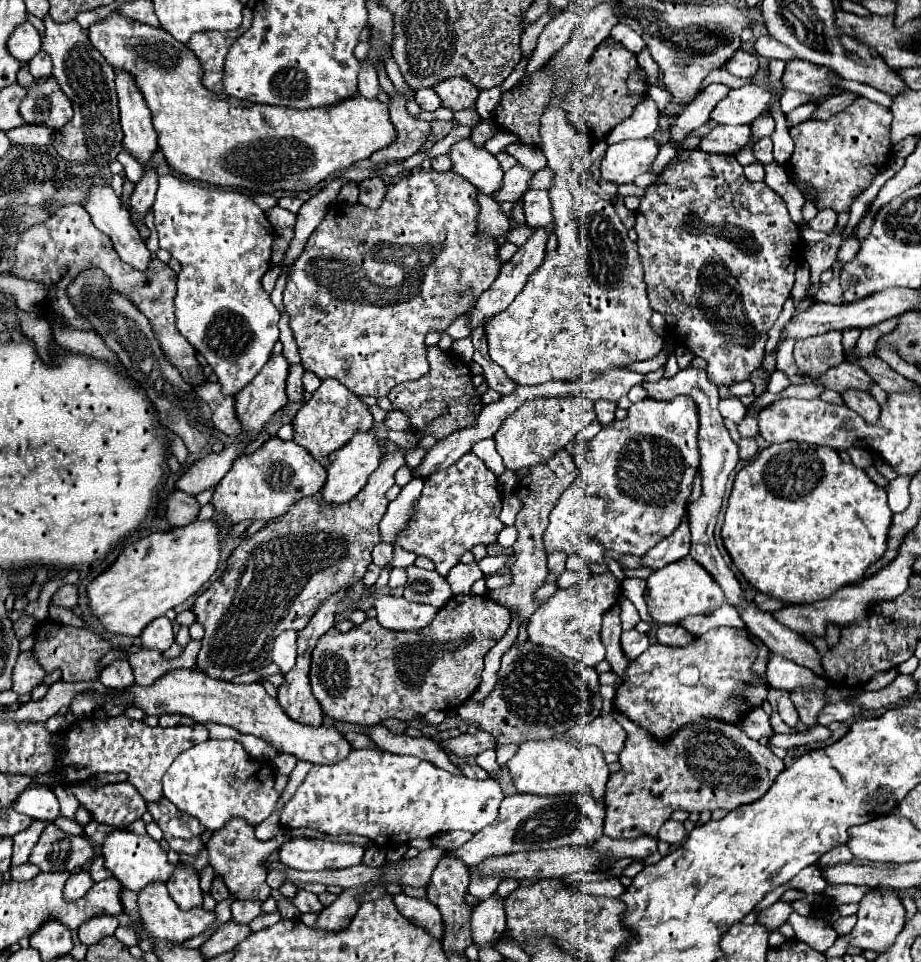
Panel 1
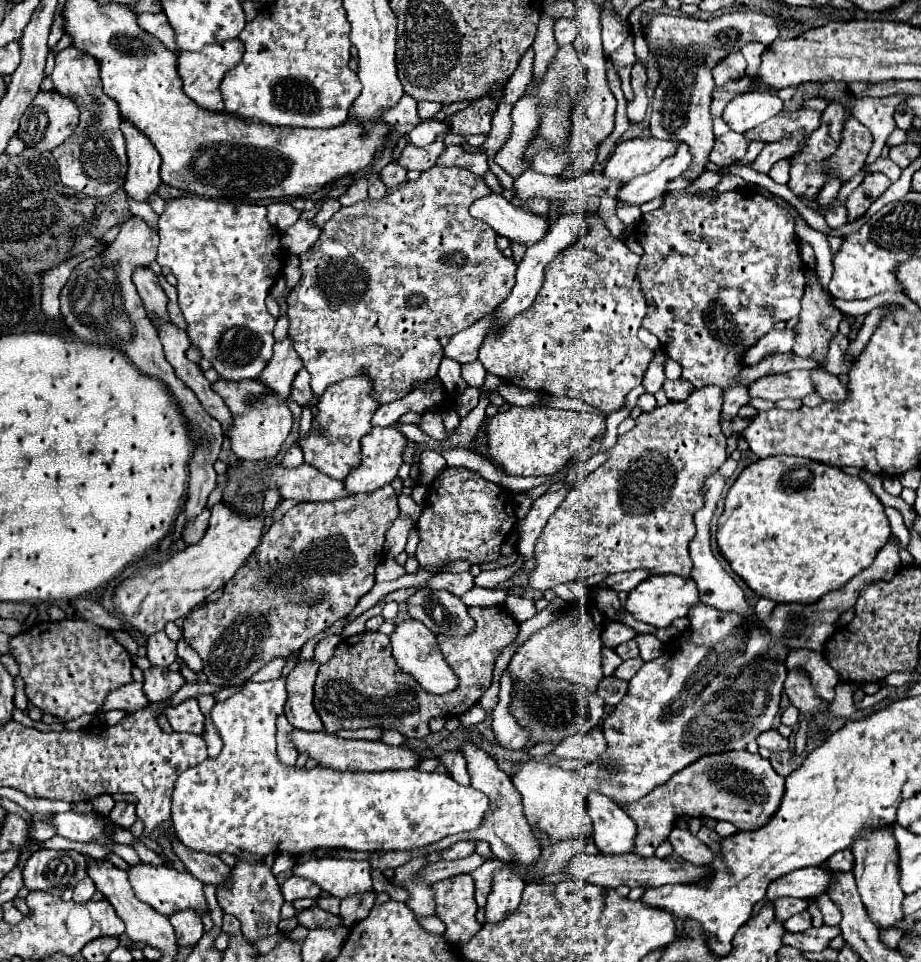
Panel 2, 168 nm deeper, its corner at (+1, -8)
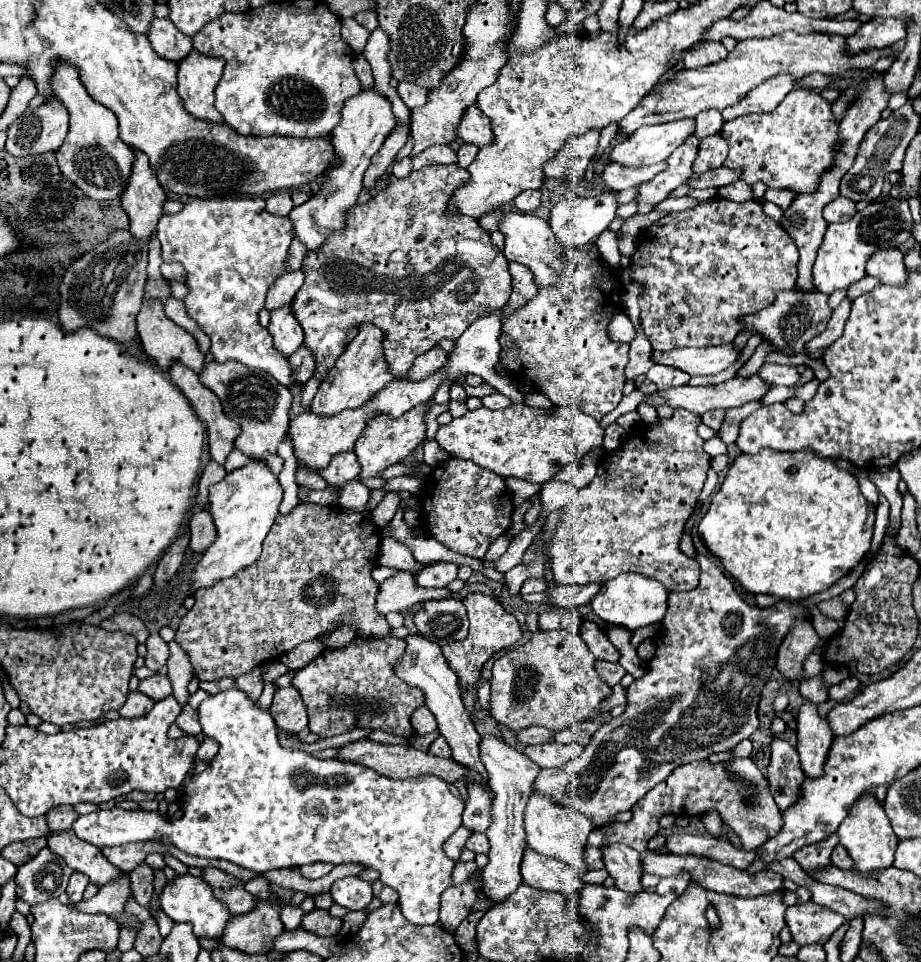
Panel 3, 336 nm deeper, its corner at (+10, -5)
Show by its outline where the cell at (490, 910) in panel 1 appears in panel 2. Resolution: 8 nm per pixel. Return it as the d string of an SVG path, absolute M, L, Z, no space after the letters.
M497 869L493 877L493 889L485 905L485 917L489 923L503 921L521 903L525 881L513 869Z

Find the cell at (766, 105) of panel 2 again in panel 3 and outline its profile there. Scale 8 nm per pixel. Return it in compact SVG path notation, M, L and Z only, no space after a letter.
M778 74L776 78L770 78L768 82L760 84L752 92L748 92L736 106L724 108L722 118L724 118L724 122L728 122L738 116L772 112L792 88L794 88L794 78L788 74Z

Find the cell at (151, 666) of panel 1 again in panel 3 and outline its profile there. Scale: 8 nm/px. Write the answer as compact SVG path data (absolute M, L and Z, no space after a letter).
M154 674L154 676L148 676L148 678L140 680L138 690L142 694L150 696L152 700L162 700L162 698L166 698L166 696L172 694L170 680L168 680L168 676L162 676L162 674Z

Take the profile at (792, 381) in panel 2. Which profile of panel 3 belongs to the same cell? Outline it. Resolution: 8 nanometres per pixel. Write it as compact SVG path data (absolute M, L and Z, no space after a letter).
M754 374L754 376L750 376L750 378L740 378L740 376L736 376L736 378L732 378L732 380L726 380L726 382L718 384L718 386L706 386L706 388L702 388L702 386L698 386L698 388L694 388L694 386L668 388L668 390L664 390L664 392L656 392L656 394L648 396L646 402L648 402L650 406L654 406L654 408L656 408L658 404L664 404L664 402L666 402L666 404L670 404L672 408L686 408L686 410L690 410L690 412L702 416L704 412L714 410L714 408L734 408L734 406L742 406L742 404L752 402L752 400L760 400L768 390L770 390L770 384L768 384L766 380L762 380L758 374Z

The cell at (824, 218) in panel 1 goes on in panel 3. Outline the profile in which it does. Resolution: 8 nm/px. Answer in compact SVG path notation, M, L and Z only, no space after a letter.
M836 198L824 208L824 220L826 222L848 222L856 214L856 204L852 204L848 198Z

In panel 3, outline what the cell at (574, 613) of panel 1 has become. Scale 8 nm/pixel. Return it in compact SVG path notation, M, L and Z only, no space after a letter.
M535 613L527 614L526 624L532 632L530 640L506 652L494 662L492 668L490 716L514 732L534 724L550 730L562 730L570 724L582 722L612 692L596 674L596 658L580 634L572 634L566 628L546 632L539 630L537 623L538 616Z

